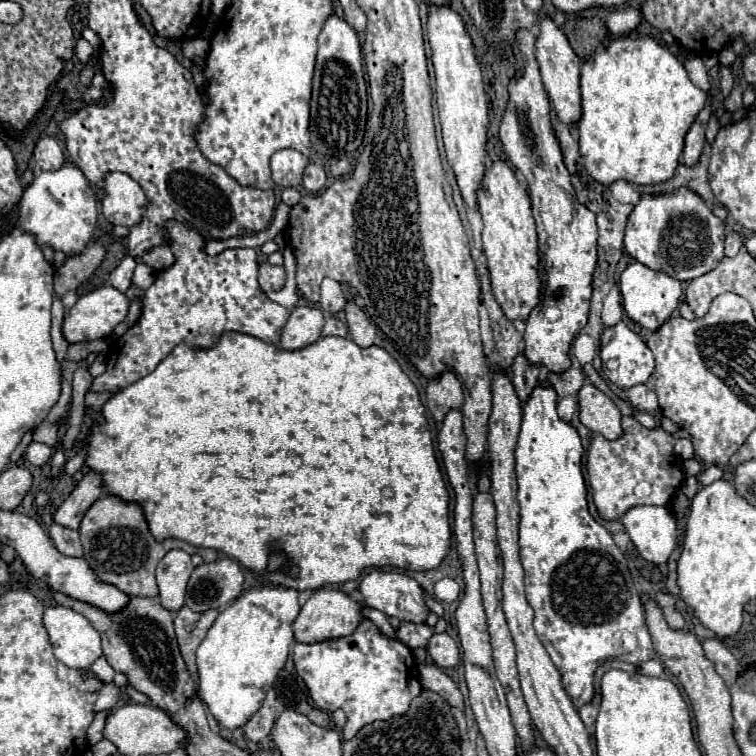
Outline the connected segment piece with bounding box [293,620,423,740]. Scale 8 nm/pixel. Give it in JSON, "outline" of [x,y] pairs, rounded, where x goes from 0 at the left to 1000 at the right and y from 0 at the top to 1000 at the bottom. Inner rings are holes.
{"outline":[[[480,820],[475,831],[456,844],[425,852],[390,852],[388,876],[393,892],[409,910],[419,937],[427,942],[454,939],[459,958],[451,968],[454,979],[464,979],[483,958],[533,947],[544,937],[544,926],[557,918],[557,902],[546,862],[525,844],[512,844],[501,831]]]}

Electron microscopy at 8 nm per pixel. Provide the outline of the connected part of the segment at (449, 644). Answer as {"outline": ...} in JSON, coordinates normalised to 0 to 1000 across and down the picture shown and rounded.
{"outline":[[[573,839],[565,862],[581,884],[599,884],[607,876],[607,857],[591,839]]]}

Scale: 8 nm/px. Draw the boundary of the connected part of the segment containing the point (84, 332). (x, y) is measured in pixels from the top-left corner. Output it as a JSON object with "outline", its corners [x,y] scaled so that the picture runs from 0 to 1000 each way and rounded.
{"outline":[[[134,378],[107,392],[83,421],[83,447],[91,455],[128,450],[149,439],[168,415],[171,397],[149,378]]]}

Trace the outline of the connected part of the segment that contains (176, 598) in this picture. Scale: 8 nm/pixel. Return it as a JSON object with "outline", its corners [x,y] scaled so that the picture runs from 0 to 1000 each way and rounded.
{"outline":[[[226,728],[208,749],[208,775],[213,802],[224,810],[234,810],[242,804],[245,778],[250,762],[255,757],[253,735],[242,728]]]}

